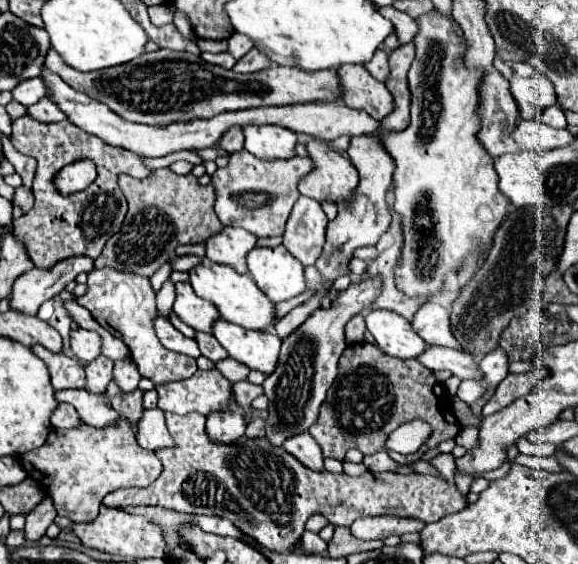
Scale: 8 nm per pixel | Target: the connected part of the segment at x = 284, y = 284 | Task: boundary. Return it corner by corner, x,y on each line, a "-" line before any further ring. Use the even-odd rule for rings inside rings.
285,246
253,248
247,254
247,264
261,292
273,302
295,298
307,290
303,264
293,258

